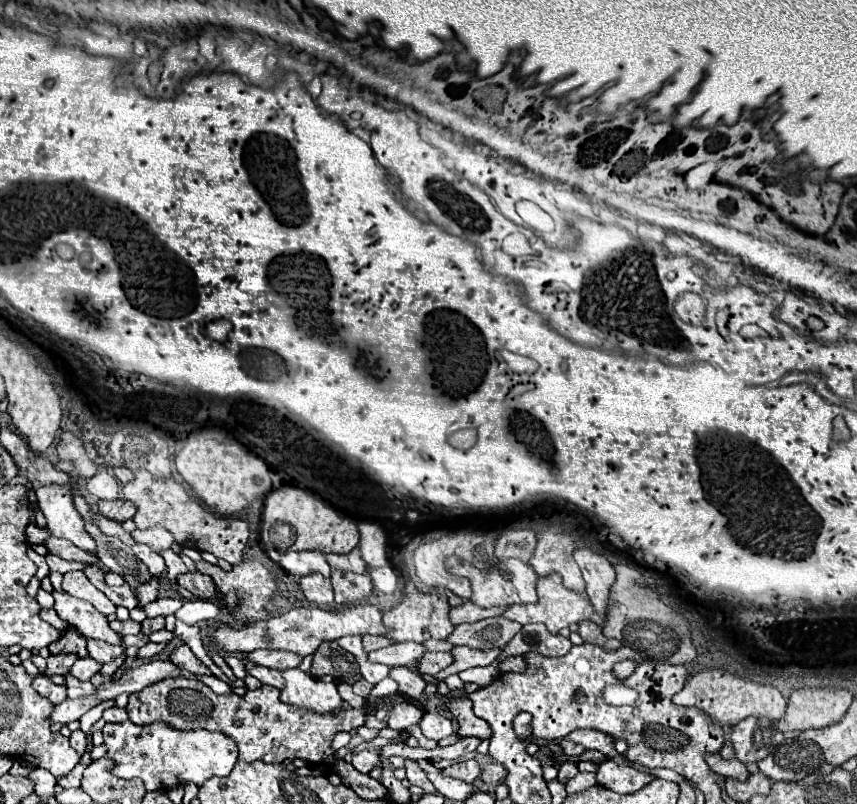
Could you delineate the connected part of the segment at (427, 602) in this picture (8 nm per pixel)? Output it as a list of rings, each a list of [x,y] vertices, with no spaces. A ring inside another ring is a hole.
[[[410,591],[404,595],[404,599],[400,603],[396,603],[388,611],[384,611],[384,625],[392,629],[392,633],[388,633],[386,637],[390,637],[394,641],[416,641],[416,643],[424,643],[426,639],[444,641],[454,631],[448,611],[450,611],[450,605],[448,605],[448,597],[444,593]]]

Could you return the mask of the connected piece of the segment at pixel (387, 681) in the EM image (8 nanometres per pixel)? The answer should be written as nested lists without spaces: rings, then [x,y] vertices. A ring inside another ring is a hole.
[[[386,677],[378,683],[371,691],[371,698],[377,699],[394,694],[398,691],[397,683],[391,678]]]

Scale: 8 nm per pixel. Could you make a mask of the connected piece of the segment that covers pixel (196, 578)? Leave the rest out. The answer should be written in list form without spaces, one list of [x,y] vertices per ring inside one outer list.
[[[188,571],[184,575],[178,575],[176,583],[180,587],[188,589],[198,599],[212,599],[214,597],[214,581],[208,575],[202,575],[198,571],[194,571],[194,573]]]

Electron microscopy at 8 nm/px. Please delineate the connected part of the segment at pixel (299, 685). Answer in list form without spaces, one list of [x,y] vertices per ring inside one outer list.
[[[286,669],[282,671],[282,677],[286,681],[280,691],[282,703],[306,707],[316,713],[328,713],[342,707],[342,697],[338,695],[336,683],[310,677],[300,669]]]

